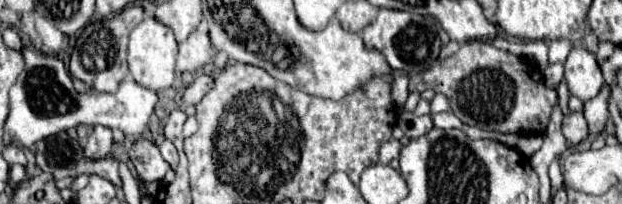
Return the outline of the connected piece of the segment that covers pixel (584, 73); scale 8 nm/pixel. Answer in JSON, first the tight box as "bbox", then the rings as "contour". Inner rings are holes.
{"bbox":[565,46,603,100],"contour":[[[575,46],[565,60],[565,82],[569,92],[579,100],[595,98],[603,88],[603,74],[595,54]]]}

